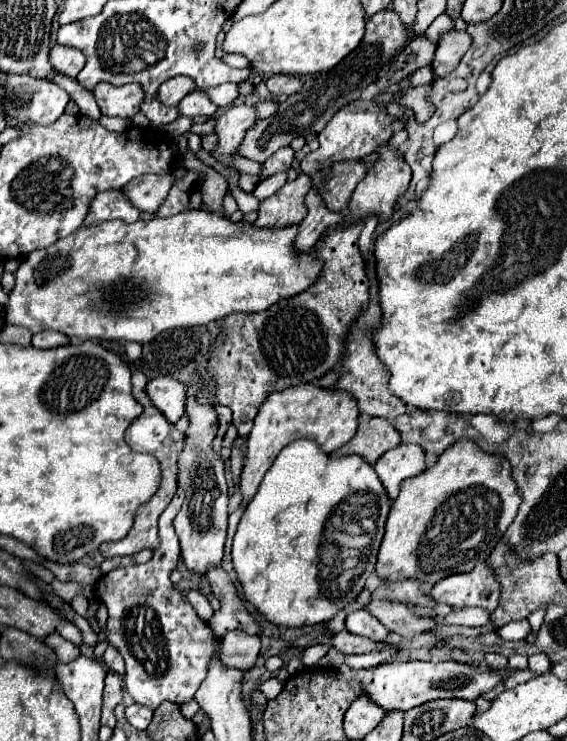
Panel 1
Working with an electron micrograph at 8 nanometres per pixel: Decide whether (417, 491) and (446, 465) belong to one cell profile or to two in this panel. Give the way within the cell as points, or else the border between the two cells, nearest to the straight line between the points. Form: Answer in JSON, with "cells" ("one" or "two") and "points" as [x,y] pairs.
{"cells":"one","points":[[432,478]]}

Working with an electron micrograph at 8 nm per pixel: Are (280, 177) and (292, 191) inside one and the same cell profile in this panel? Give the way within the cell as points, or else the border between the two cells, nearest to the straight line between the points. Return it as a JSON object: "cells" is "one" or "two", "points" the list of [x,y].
{"cells":"two","points":[[260,203],[263,200],[266,200],[267,198],[273,196],[273,194],[275,194],[275,192],[278,192],[288,181]]}

